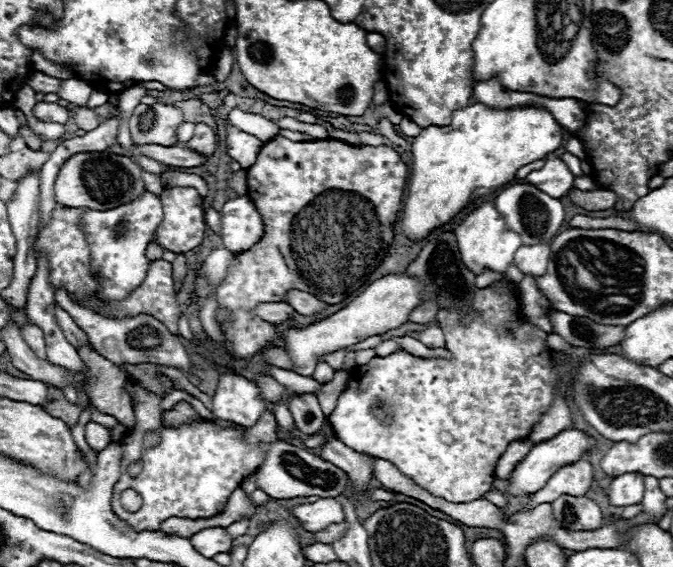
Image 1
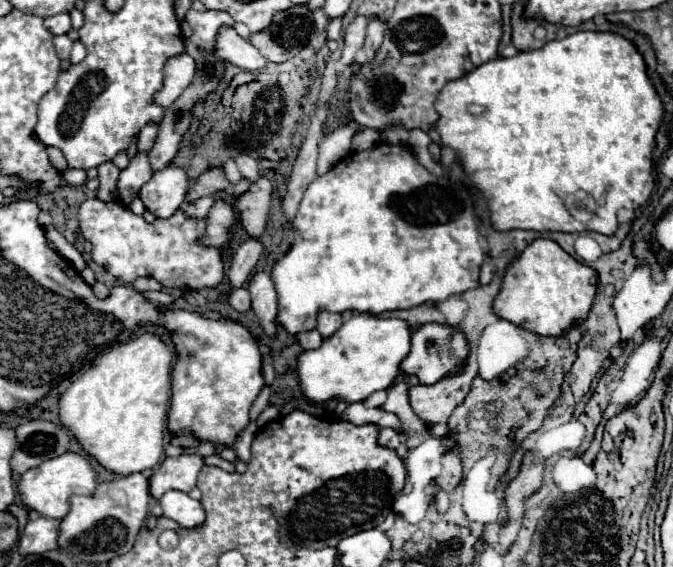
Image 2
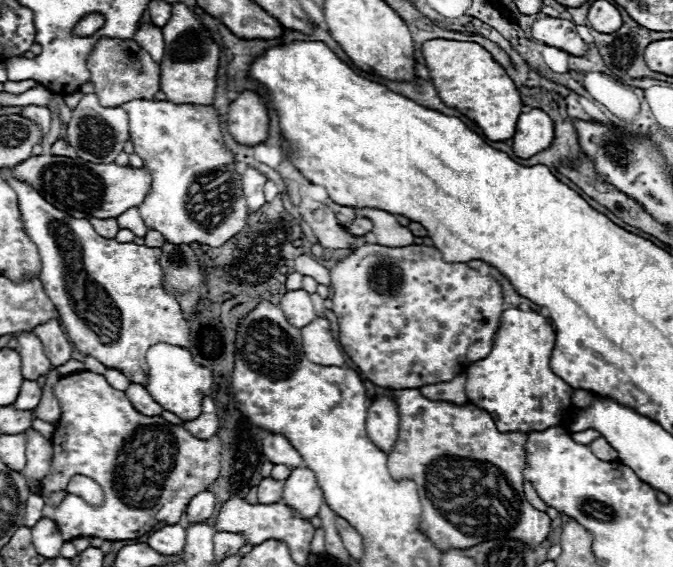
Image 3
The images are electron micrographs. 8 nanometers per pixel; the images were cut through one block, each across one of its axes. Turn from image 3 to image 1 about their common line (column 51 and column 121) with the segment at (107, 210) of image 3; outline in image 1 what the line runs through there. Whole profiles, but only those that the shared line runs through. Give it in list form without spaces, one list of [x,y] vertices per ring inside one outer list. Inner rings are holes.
[[[78,152],[70,156],[56,180],[54,180],[54,198],[58,204],[68,208],[92,208],[92,210],[108,210],[112,206],[120,206],[136,198],[136,194],[144,192],[142,168],[128,156],[104,152]]]

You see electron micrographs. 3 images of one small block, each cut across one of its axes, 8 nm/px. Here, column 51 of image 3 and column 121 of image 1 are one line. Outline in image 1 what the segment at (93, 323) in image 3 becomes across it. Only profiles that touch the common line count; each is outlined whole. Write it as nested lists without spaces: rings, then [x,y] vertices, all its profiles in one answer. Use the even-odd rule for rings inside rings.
[[[148,190],[136,200],[120,204],[116,208],[102,212],[84,212],[82,224],[84,232],[88,234],[88,246],[92,250],[92,272],[100,276],[102,296],[106,300],[122,300],[134,290],[134,286],[142,284],[150,264],[144,252],[152,240],[156,226],[162,222],[162,216],[162,204],[158,196]]]

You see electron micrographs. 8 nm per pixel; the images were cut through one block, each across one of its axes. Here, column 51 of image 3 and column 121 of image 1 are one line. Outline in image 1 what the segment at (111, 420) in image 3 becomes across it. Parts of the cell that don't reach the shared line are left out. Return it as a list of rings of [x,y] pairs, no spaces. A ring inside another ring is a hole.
[[[126,380],[126,390],[130,396],[138,396],[138,404],[134,406],[138,424],[124,436],[122,472],[126,472],[128,466],[138,460],[142,462],[142,472],[136,478],[130,478],[130,474],[118,478],[114,484],[112,510],[118,518],[126,520],[136,530],[158,530],[160,524],[172,516],[198,520],[222,514],[230,494],[240,486],[244,476],[256,472],[264,460],[258,442],[276,440],[276,420],[270,410],[264,412],[254,428],[244,428],[244,438],[234,428],[216,428],[212,422],[200,422],[172,430],[162,426],[164,410],[160,410],[160,396],[148,394],[148,390],[136,386],[132,380]],[[156,430],[160,432],[160,442],[152,448],[144,448],[144,436]],[[128,488],[136,490],[142,498],[142,508],[136,512],[128,512],[120,504],[120,494]]]

